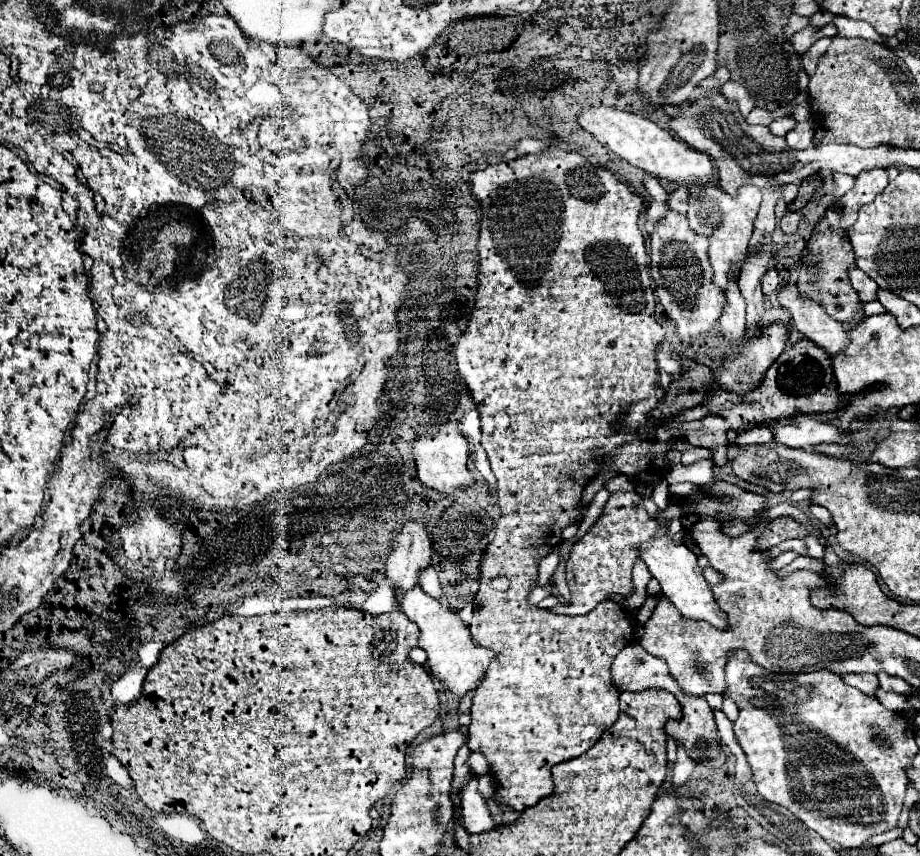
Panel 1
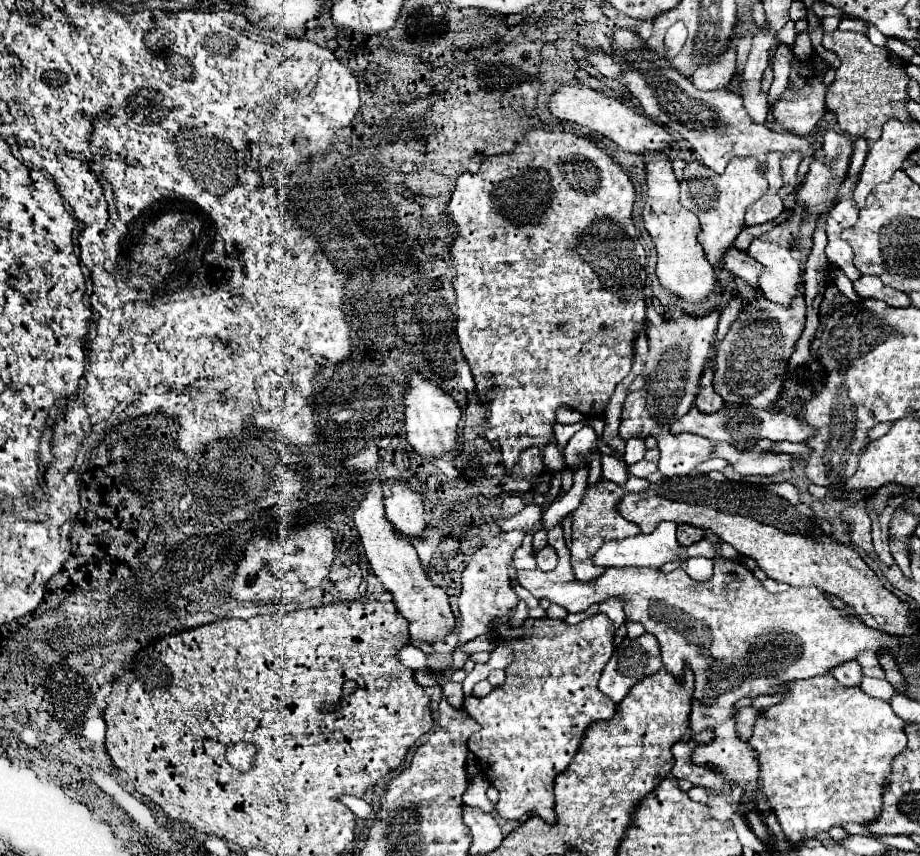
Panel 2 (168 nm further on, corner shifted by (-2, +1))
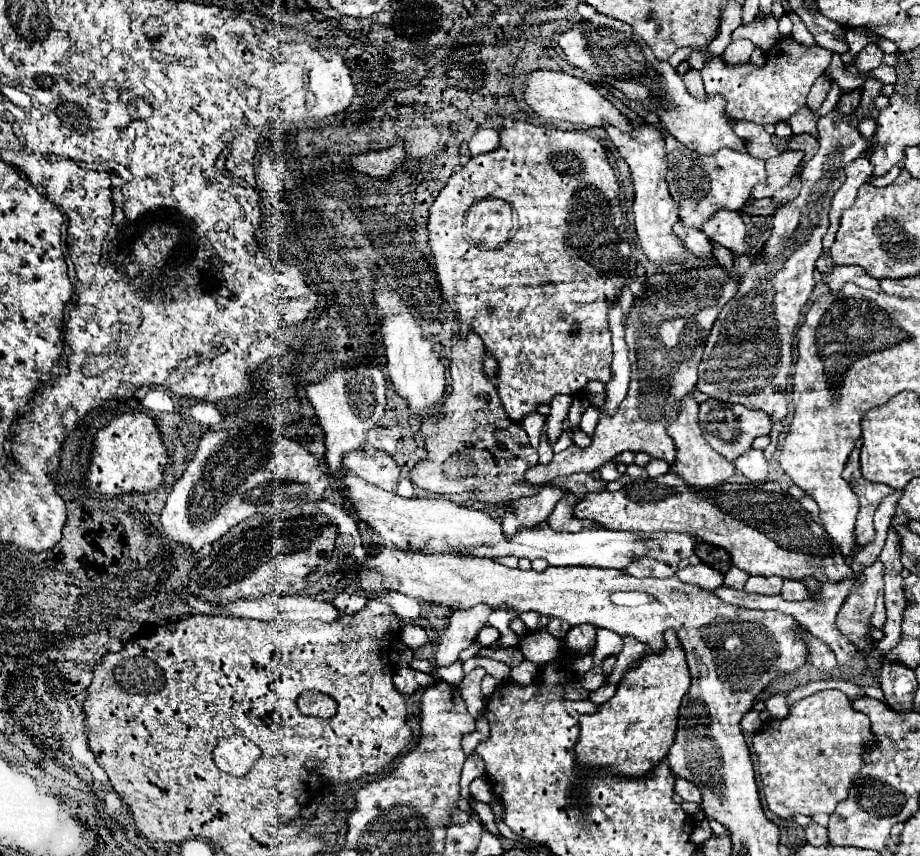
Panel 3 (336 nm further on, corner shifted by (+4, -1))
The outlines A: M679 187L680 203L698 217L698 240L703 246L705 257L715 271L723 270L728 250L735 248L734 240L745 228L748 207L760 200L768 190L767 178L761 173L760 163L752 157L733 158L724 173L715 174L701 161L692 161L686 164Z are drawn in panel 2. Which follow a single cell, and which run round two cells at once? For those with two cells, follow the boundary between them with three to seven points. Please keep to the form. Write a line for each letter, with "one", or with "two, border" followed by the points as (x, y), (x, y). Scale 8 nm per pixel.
A: one

